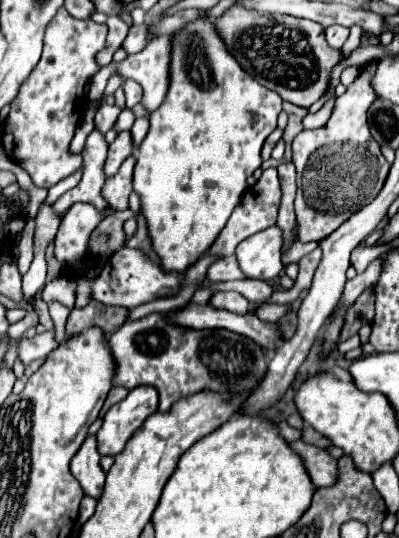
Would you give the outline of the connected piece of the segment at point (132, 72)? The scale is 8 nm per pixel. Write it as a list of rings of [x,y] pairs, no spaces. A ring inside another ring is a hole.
[[[167,34],[167,36],[159,36],[159,38],[155,38],[155,42],[149,42],[147,48],[143,48],[141,52],[137,52],[137,54],[133,54],[133,56],[127,56],[123,62],[111,62],[103,66],[101,72],[97,72],[97,74],[91,78],[89,86],[87,86],[87,96],[89,96],[89,100],[95,100],[97,96],[103,94],[105,84],[109,82],[109,78],[115,73],[120,74],[123,80],[124,77],[130,78],[143,86],[143,102],[141,102],[141,104],[143,104],[149,112],[153,112],[155,108],[159,108],[161,102],[163,102],[165,96],[167,96],[167,90],[169,90],[171,40],[173,40],[173,36],[169,36],[169,34]]]

